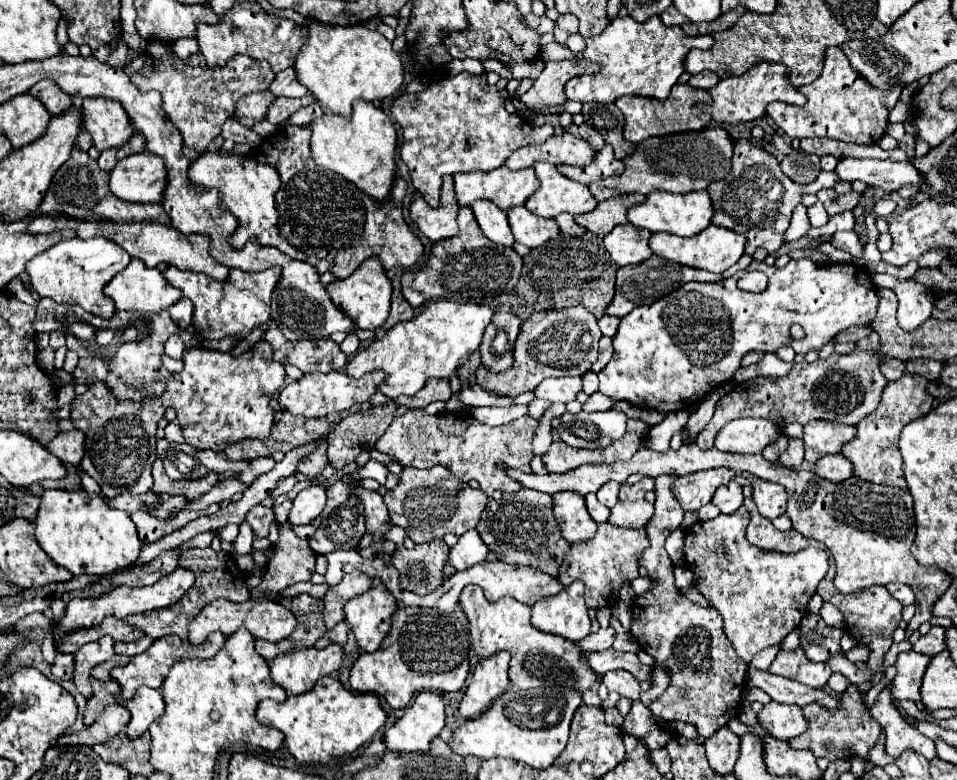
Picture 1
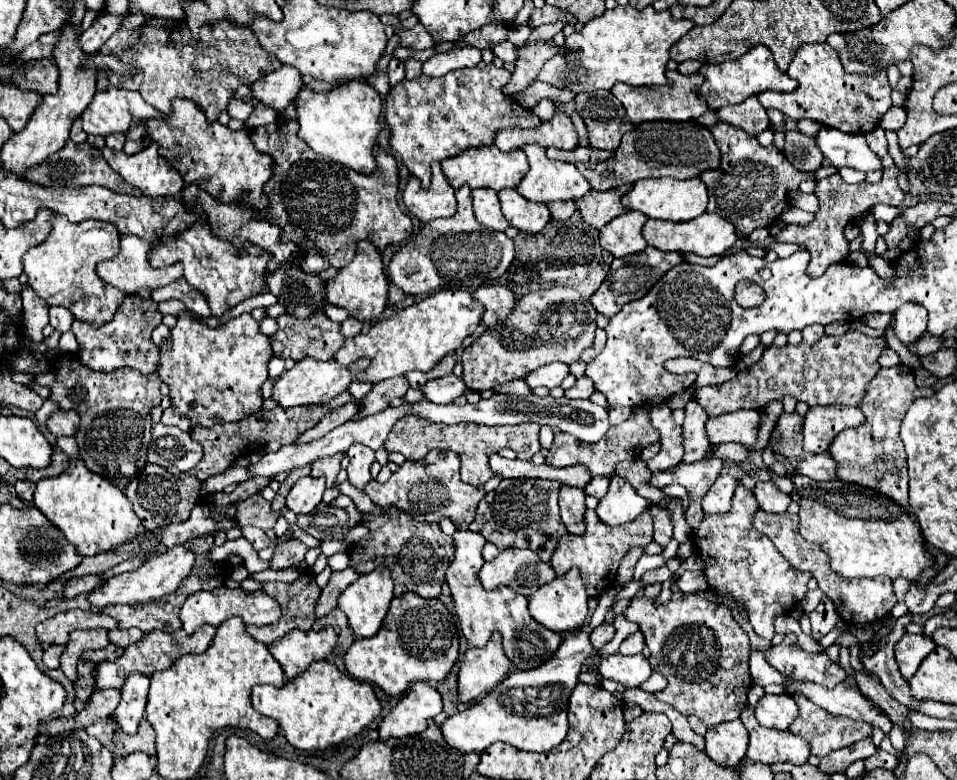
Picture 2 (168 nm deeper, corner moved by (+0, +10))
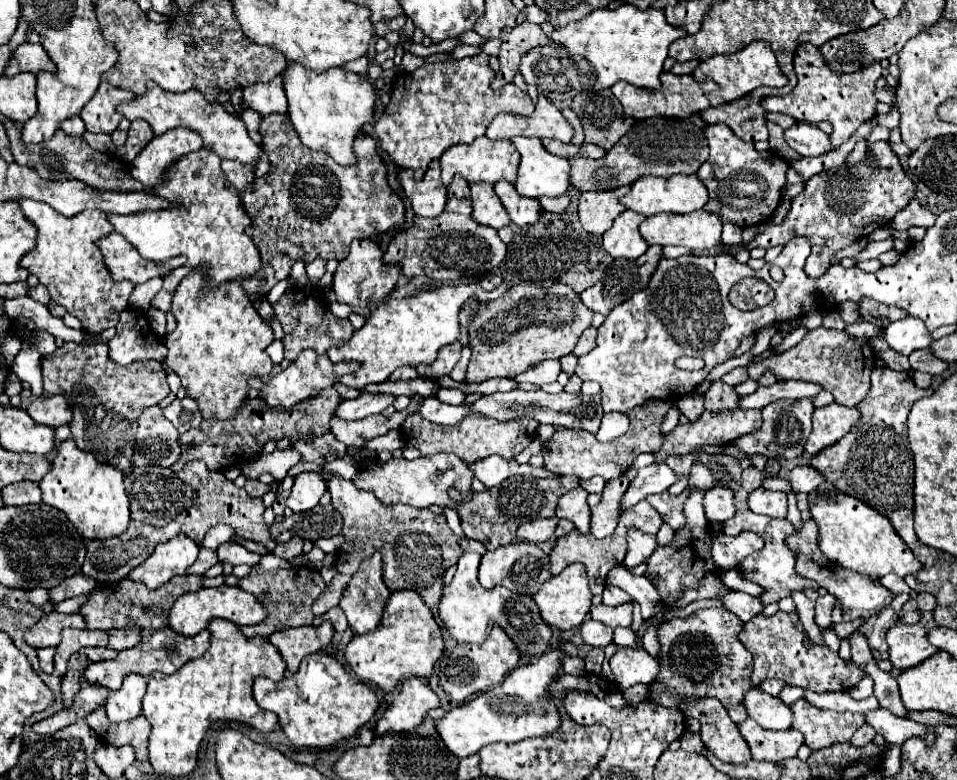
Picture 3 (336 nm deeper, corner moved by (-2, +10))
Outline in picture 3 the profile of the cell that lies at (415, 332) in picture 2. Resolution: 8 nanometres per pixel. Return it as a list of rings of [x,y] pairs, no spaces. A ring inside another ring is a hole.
[[[504,281],[498,288],[487,292],[476,284],[462,286],[440,286],[434,290],[422,290],[410,298],[386,298],[380,304],[372,304],[372,312],[366,324],[356,330],[348,344],[340,348],[330,348],[328,358],[332,362],[356,360],[360,368],[354,374],[340,376],[338,380],[350,388],[364,388],[370,382],[386,382],[390,374],[400,366],[418,366],[434,362],[438,350],[452,344],[460,334],[458,312],[464,302],[476,298],[479,302],[489,302],[501,297],[509,289]]]

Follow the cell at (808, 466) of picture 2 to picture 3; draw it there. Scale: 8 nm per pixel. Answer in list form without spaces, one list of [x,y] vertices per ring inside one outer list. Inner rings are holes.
[[[798,466],[790,472],[790,484],[794,492],[812,492],[818,484],[824,482],[818,470],[812,470],[812,466]]]

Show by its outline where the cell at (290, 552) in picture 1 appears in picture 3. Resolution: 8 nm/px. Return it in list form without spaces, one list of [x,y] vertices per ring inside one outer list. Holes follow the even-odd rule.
[[[290,538],[290,542],[278,544],[278,546],[274,548],[274,554],[280,556],[280,558],[286,558],[286,560],[296,558],[296,556],[302,554],[302,544],[304,544],[302,538]]]

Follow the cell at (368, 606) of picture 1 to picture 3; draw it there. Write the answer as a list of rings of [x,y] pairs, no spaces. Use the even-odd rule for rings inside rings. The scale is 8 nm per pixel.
[[[374,552],[360,564],[340,598],[340,608],[344,610],[354,634],[366,634],[380,626],[388,596],[390,590],[382,580],[380,552]]]

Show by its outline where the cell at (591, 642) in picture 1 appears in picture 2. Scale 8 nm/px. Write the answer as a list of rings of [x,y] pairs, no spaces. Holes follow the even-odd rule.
[[[602,622],[598,628],[592,630],[592,634],[590,634],[590,642],[592,642],[592,646],[594,646],[596,650],[600,650],[606,642],[610,642],[610,640],[614,638],[614,634],[616,634],[614,624],[606,624],[606,622]]]

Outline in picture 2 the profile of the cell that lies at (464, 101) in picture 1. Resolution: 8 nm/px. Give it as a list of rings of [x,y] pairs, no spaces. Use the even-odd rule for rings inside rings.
[[[480,62],[474,68],[454,70],[440,78],[430,78],[430,76],[422,74],[416,80],[402,80],[394,88],[390,88],[390,92],[386,96],[386,122],[392,126],[390,144],[400,154],[400,158],[406,164],[406,168],[410,170],[410,174],[422,182],[422,188],[430,188],[430,178],[432,178],[430,164],[432,162],[442,162],[446,158],[454,158],[460,152],[466,152],[470,148],[492,146],[498,130],[540,126],[538,116],[534,116],[526,108],[516,106],[516,102],[508,100],[502,94],[502,84],[508,84],[508,80],[510,80],[510,72],[506,72],[504,68],[496,68],[494,64]]]

